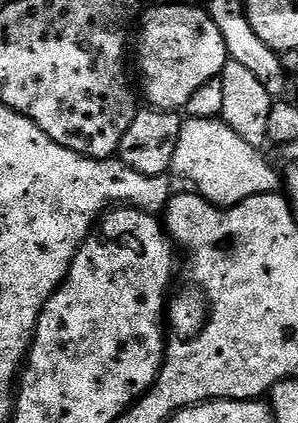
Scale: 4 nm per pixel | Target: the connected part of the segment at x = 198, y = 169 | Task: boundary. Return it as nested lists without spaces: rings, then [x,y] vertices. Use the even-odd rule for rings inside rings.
[[[222,118],[217,119],[187,119],[181,133],[177,137],[177,149],[171,162],[174,174],[188,179],[194,190],[202,195],[208,203],[214,203],[224,209],[235,207],[254,195],[269,195],[278,192],[281,187],[281,175],[267,164],[264,152],[254,147],[238,135]]]

